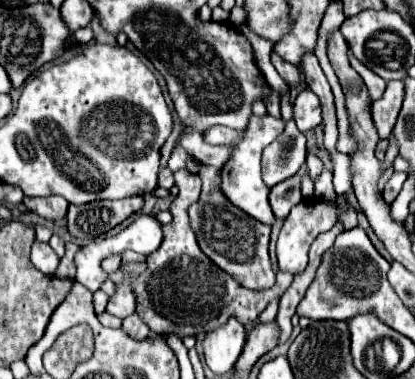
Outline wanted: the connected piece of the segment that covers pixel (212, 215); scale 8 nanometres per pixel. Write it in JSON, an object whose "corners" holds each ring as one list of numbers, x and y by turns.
{"corners":[[200,165,202,193,196,203,188,207,190,227,196,233,200,249,228,275,232,275,246,289,268,289,274,285,274,271,268,257,270,227,252,219,236,205,232,205,220,191,220,171,210,165]]}

